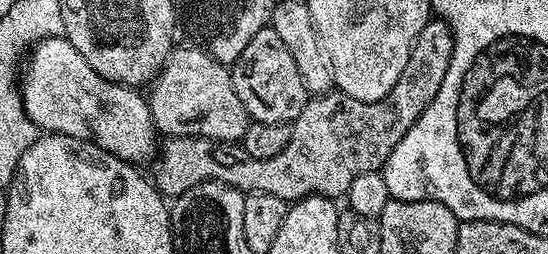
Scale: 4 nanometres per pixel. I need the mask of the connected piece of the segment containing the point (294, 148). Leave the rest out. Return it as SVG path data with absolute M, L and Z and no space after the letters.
M433 18L425 26L425 30L421 30L409 54L409 62L405 62L405 70L401 70L401 78L397 78L397 86L393 86L393 90L389 90L385 98L377 102L361 102L338 90L312 95L301 114L297 114L297 118L290 123L291 133L285 150L281 150L281 154L273 158L254 161L254 191L273 194L288 202L304 200L306 196L346 197L353 178L380 171L389 154L393 154L397 142L401 142L401 138L409 134L409 126L413 126L413 122L421 118L429 102L437 98L437 90L441 90L441 82L445 82L445 70L449 70L449 58L453 58L454 45L455 40L449 26L444 20Z

